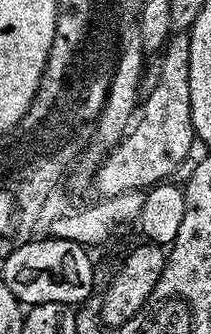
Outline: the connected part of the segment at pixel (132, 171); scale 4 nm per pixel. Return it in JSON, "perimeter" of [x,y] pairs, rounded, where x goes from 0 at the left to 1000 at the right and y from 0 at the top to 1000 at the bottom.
{"perimeter":[[[825,96],[754,162],[744,246],[725,266],[682,281],[640,371],[450,512],[431,554],[445,569],[460,563],[464,593],[701,572],[735,554],[796,545],[815,533],[801,527],[872,497],[924,419],[905,356],[900,177],[891,96]]]}

